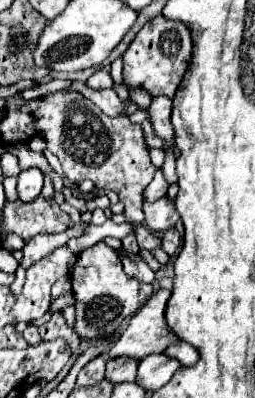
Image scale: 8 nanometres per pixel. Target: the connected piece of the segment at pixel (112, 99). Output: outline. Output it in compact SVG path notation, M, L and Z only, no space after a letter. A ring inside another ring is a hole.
M73 82L71 90L81 92L83 96L87 96L91 102L95 102L107 116L123 116L123 112L127 110L127 106L131 102L121 100L113 88L105 88L105 90L93 90L83 82Z

